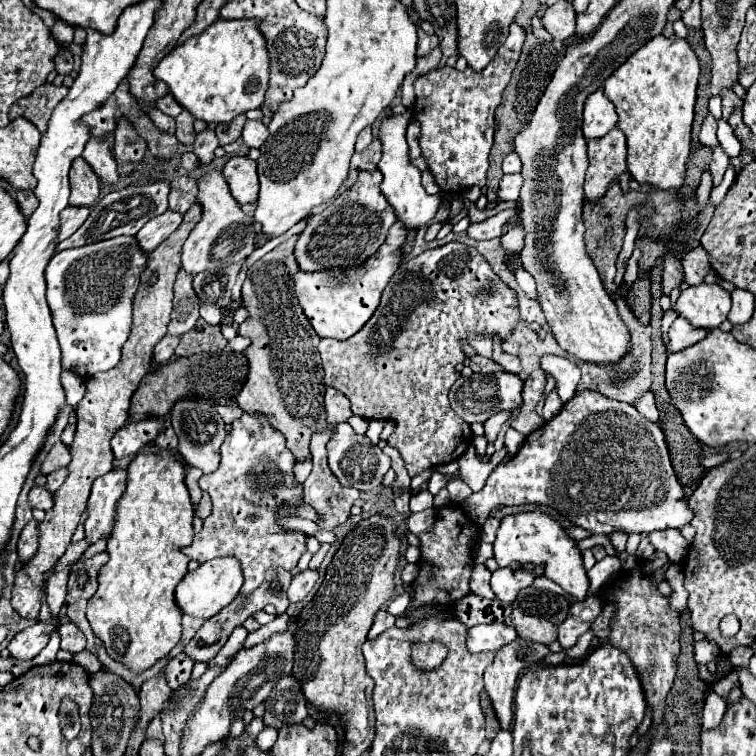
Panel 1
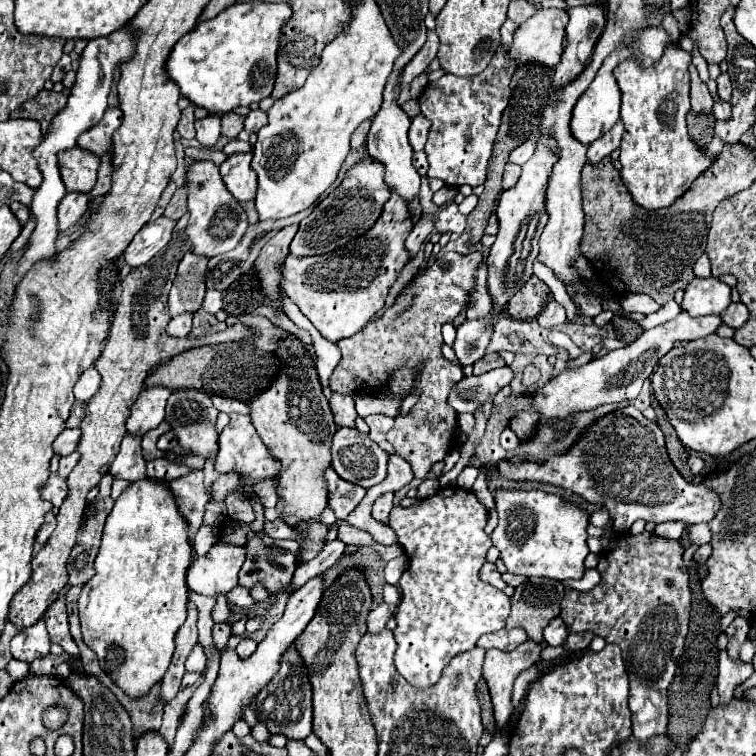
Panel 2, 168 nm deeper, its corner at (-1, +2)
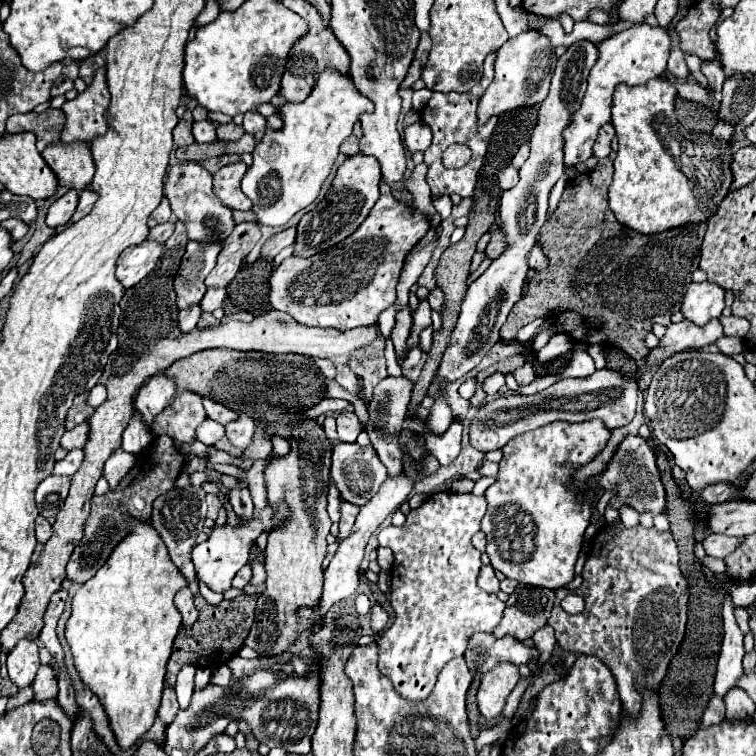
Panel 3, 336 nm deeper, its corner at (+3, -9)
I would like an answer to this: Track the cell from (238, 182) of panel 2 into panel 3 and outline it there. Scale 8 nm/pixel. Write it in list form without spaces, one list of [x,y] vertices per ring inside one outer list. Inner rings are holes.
[[[237,162],[227,164],[213,176],[213,190],[217,198],[231,210],[251,210],[251,200],[241,192],[241,178],[245,172],[245,162]]]

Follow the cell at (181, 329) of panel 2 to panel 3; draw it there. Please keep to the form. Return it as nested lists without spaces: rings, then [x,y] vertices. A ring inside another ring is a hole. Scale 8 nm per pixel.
[[[195,304],[195,308],[185,308],[179,312],[179,328],[183,332],[191,332],[197,326],[197,320],[201,318],[201,306]]]

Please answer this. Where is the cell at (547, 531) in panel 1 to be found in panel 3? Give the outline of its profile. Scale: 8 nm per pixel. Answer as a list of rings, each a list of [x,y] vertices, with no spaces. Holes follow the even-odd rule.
[[[587,420],[577,424],[551,422],[547,426],[541,426],[539,430],[515,436],[503,448],[497,480],[485,492],[487,512],[481,520],[481,532],[487,538],[487,556],[491,558],[491,566],[495,570],[521,584],[543,586],[551,590],[557,590],[573,580],[573,570],[581,552],[583,534],[591,520],[591,504],[597,502],[595,494],[583,492],[575,486],[573,474],[579,466],[595,460],[607,446],[609,438],[611,430],[607,430],[601,420]]]

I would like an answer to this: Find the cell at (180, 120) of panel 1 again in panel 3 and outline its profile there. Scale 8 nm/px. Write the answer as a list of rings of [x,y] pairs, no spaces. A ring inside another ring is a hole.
[[[187,108],[185,116],[179,120],[179,124],[175,126],[173,130],[173,140],[175,140],[175,146],[189,146],[193,144],[193,134],[191,134],[191,124],[193,124],[193,116],[191,116],[191,110]]]

